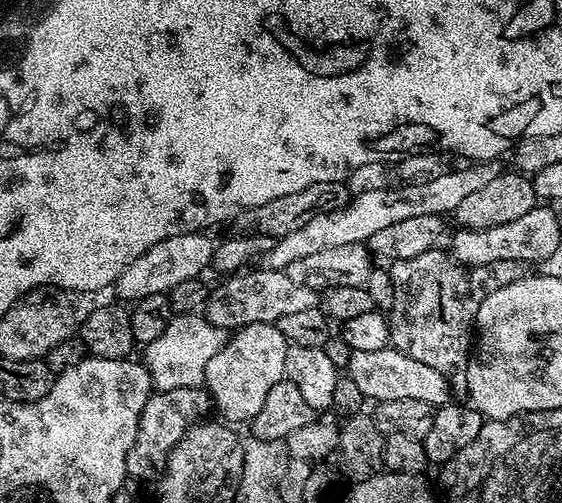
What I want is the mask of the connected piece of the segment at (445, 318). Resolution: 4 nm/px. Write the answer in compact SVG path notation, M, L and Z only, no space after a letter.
M433 248L414 256L410 260L398 260L392 262L390 273L394 284L394 304L390 307L388 319L388 336L391 345L401 350L410 360L418 360L421 364L427 364L430 368L442 372L444 379L448 381L448 389L451 397L456 400L468 398L468 359L474 346L474 323L476 313L480 307L480 300L496 286L514 284L514 280L525 277L525 263L518 260L502 260L496 263L494 273L496 280L492 278L487 269L476 268L471 272L469 267L460 265L440 248Z

